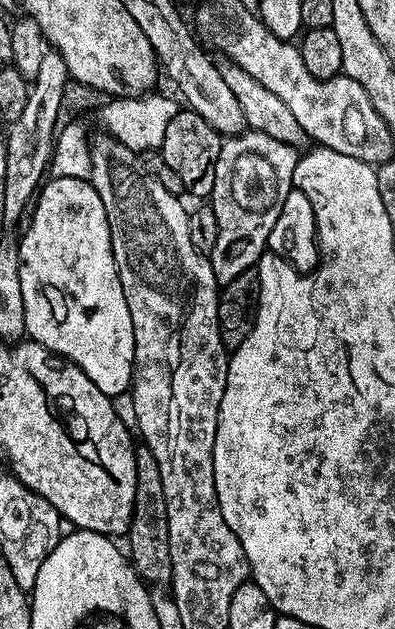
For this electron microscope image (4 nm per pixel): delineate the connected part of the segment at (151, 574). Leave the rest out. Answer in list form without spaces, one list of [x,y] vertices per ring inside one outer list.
[[[139,444],[134,449],[137,464],[137,490],[133,492],[131,527],[127,529],[125,535],[125,541],[131,545],[129,561],[144,583],[155,588],[167,588],[171,585],[171,557],[169,556],[169,524],[165,512],[165,492],[161,488],[161,472],[157,469],[157,460],[153,460],[153,452],[149,452],[147,446]]]

